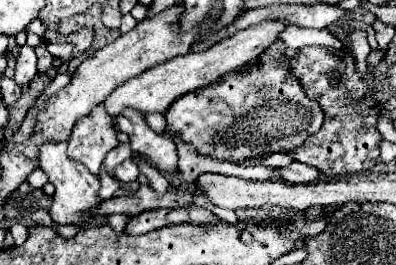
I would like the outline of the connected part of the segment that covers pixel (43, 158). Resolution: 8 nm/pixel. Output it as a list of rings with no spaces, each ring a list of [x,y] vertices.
[[[45,141],[39,147],[39,167],[47,173],[49,181],[55,185],[55,193],[53,193],[53,205],[49,209],[51,219],[55,223],[73,223],[77,227],[81,227],[81,223],[89,221],[89,217],[81,217],[81,211],[87,211],[95,205],[99,205],[101,198],[98,195],[100,189],[100,180],[90,173],[83,165],[77,163],[73,159],[67,157],[67,141]]]

